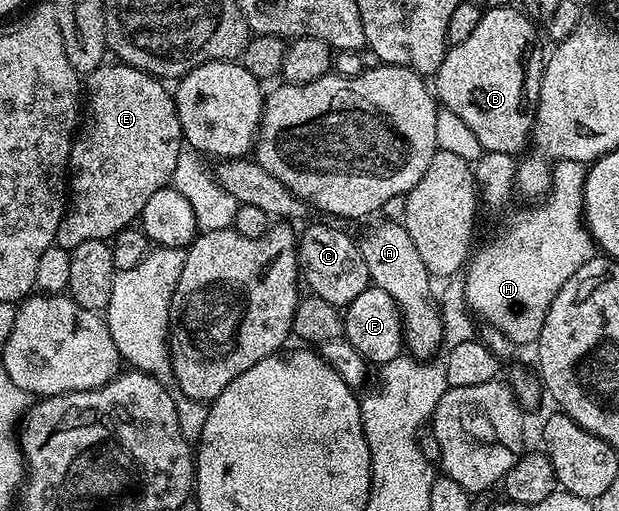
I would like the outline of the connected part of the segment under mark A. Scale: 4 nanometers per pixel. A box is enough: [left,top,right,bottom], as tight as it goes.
[358,220,444,360]

